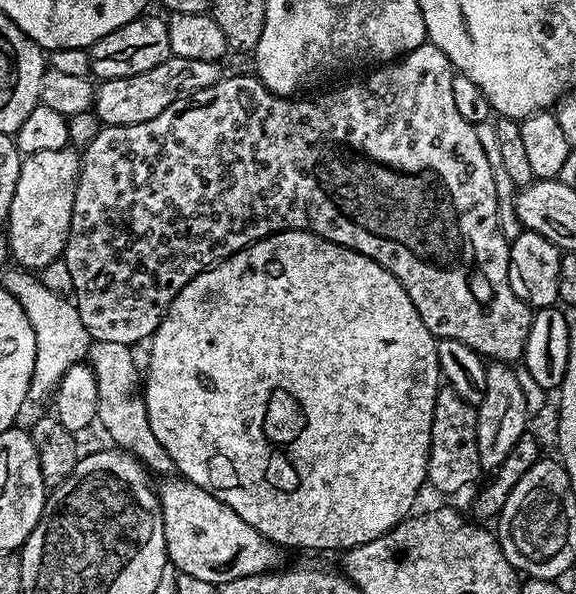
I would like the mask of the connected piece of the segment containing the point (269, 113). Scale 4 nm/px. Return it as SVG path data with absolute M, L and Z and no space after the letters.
M425 42L422 46L418 46L413 50L413 52L408 52L405 56L400 57L400 59L392 61L391 64L386 64L369 71L367 75L365 75L368 76L365 80L360 80L357 84L344 84L341 88L334 89L333 92L324 92L321 96L314 97L313 100L276 96L270 90L266 90L266 86L262 81L257 80L255 75L252 74L248 74L248 76L225 75L214 86L203 88L197 92L191 92L191 94L184 97L184 99L176 100L170 106L166 106L166 110L162 110L162 114L158 114L158 118L150 118L150 122L138 122L134 126L101 127L99 129L101 132L98 133L85 148L82 148L78 186L74 194L74 214L70 218L70 234L68 235L68 241L64 247L62 257L70 272L70 278L72 279L71 291L74 293L74 303L78 314L81 315L82 323L86 326L86 330L89 331L93 340L122 342L129 346L136 346L139 340L147 341L156 333L156 327L163 322L168 308L178 294L178 290L182 290L182 286L186 286L186 282L190 282L199 272L205 272L207 268L212 267L212 265L218 263L219 260L224 260L230 254L234 254L238 250L242 250L262 238L273 236L275 232L302 230L303 232L318 234L322 238L326 238L338 246L346 246L358 254L366 254L366 258L370 258L374 262L378 262L378 266L390 270L390 274L394 274L394 278L398 278L398 282L402 282L406 294L410 294L410 302L414 302L418 314L422 314L422 322L426 322L426 326L432 332L433 336L441 340L457 340L458 342L462 342L466 346L473 348L479 356L489 358L494 362L512 364L513 362L523 361L524 351L526 350L526 338L530 338L533 309L529 308L526 302L522 302L522 298L518 298L518 294L514 294L514 290L510 286L510 274L508 273L508 245L510 241L502 234L502 230L500 229L498 194L496 193L494 174L490 170L490 162L482 150L482 142L478 142L478 134L476 133L477 125L466 122L466 118L462 118L462 114L458 111L456 103L454 103L454 93L450 90L453 75L454 69L446 58L446 54L442 54L442 50L438 50L438 46L434 46L430 42Z

